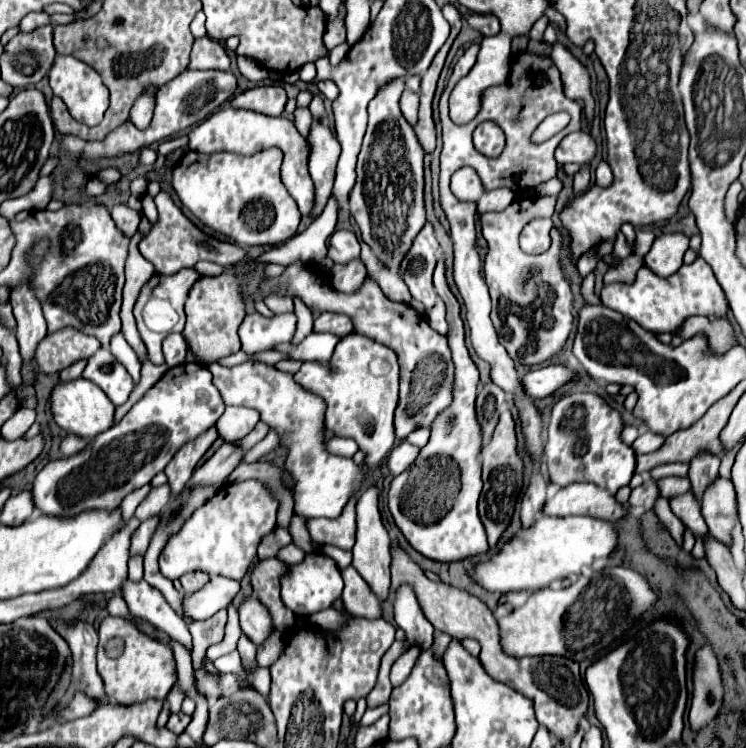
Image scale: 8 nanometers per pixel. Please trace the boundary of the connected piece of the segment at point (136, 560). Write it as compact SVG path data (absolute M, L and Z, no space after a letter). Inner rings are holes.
M143 556L129 558L129 580L137 582L143 578Z

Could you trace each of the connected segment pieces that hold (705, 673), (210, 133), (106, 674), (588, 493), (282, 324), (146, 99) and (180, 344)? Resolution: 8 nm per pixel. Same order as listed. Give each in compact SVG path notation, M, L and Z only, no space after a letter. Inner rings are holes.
M705 644L697 652L693 678L695 678L695 690L693 690L689 722L693 730L699 730L701 726L707 726L717 716L723 704L723 680L711 644Z
M223 108L197 124L189 132L189 148L195 152L203 154L215 154L215 152L235 152L241 156L251 156L255 152L267 150L271 146L277 146L283 150L283 162L281 166L281 179L289 194L295 198L299 212L307 216L313 208L313 198L315 198L315 188L307 170L307 160L309 160L309 148L305 144L305 138L297 132L293 122L289 118L271 118L265 114L257 114L251 110L237 110L237 108Z
M107 616L99 626L97 670L105 682L105 692L121 706L147 700L165 700L177 680L173 650L167 642L143 634L131 620Z
M569 484L567 488L559 488L559 492L545 502L543 514L545 516L593 516L601 520L619 520L623 518L627 508L615 498L605 492L603 488L597 488L595 484Z
M259 312L245 316L239 336L247 354L271 350L275 344L289 342L295 334L295 314L281 314L265 318Z
M147 86L143 88L143 92L139 94L139 98L135 100L133 108L131 108L131 122L137 126L137 128L147 128L149 126L149 120L153 116L153 108L155 108L155 102L153 102L153 96L155 96L155 86Z
M169 334L163 342L163 354L165 354L165 360L167 360L169 368L183 364L185 356L187 356L185 338L181 334Z

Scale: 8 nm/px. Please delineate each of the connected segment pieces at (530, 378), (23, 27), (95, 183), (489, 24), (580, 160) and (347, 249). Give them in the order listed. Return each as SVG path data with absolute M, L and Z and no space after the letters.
M549 364L523 376L523 386L527 390L527 396L539 400L551 396L555 390L559 390L563 384L571 380L577 380L577 372L573 368L563 364Z
M31 12L28 13L20 22L19 28L22 32L32 32L39 26L50 24L49 14L46 12Z
M91 178L91 180L87 182L87 186L85 186L83 194L85 194L85 196L89 196L89 198L95 198L95 196L103 194L103 192L105 192L105 188L107 188L107 186L105 186L101 180L97 180L97 178Z
M461 12L461 16L469 22L471 28L479 30L483 36L495 36L501 30L499 20L495 16L479 16L479 14L469 14L469 12Z
M579 130L579 132L571 132L567 134L559 148L555 150L555 160L557 164L565 164L565 162L575 162L575 164L587 164L591 162L595 156L595 140L591 138L591 134Z
M337 230L329 238L327 258L331 258L335 264L347 264L347 262L351 262L357 256L359 256L359 242L357 242L353 232Z

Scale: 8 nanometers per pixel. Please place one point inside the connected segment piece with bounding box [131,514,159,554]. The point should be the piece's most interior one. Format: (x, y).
(140, 540)

